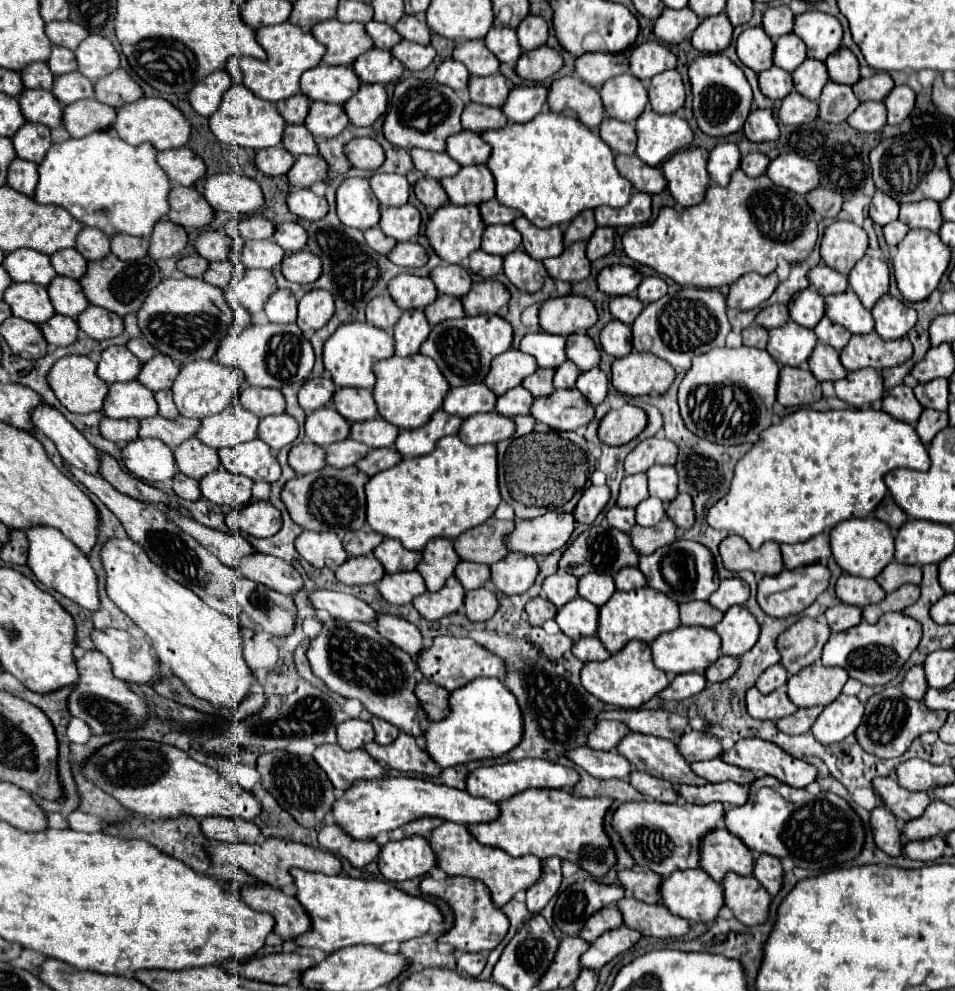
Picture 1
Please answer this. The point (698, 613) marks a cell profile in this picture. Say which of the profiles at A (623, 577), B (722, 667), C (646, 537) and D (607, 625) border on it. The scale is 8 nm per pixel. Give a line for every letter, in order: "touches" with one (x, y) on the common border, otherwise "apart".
A: apart
B: apart
C: apart
D: touches (678, 614)

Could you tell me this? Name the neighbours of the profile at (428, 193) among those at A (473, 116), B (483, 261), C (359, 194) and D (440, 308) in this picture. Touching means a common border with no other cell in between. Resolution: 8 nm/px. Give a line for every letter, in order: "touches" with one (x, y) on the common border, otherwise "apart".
A: apart
B: apart
C: apart
D: apart

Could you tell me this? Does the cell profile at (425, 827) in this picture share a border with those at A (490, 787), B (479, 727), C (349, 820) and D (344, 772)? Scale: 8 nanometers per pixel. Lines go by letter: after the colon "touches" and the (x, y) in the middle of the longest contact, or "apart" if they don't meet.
A: apart
B: apart
C: touches (416, 819)
D: apart

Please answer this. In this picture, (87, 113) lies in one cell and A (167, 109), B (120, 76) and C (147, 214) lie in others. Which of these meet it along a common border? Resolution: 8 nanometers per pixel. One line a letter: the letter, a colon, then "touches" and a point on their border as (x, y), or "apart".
A: touches (115, 118)
B: touches (103, 102)
C: touches (91, 132)

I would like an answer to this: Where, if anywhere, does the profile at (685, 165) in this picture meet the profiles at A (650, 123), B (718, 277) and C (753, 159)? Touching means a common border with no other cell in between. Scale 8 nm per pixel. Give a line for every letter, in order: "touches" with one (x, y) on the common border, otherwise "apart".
A: touches (675, 153)
B: touches (702, 200)
C: apart

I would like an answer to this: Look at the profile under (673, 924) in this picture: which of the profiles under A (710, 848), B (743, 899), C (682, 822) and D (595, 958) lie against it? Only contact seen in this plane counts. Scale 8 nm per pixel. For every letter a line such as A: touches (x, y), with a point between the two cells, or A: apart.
A: apart
B: apart
C: apart
D: touches (633, 928)

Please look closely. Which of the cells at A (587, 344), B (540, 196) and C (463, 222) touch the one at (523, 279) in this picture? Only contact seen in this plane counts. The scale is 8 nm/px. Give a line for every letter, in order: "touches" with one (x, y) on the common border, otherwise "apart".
A: apart
B: apart
C: apart

